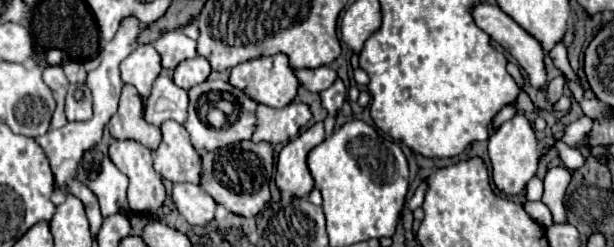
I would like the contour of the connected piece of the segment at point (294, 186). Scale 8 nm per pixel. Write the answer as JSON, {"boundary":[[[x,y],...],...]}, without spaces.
{"boundary":[[[316,122],[280,150],[276,164],[276,186],[280,188],[280,192],[288,192],[292,196],[306,196],[314,188],[314,178],[308,170],[306,156],[324,138],[324,124]]]}

